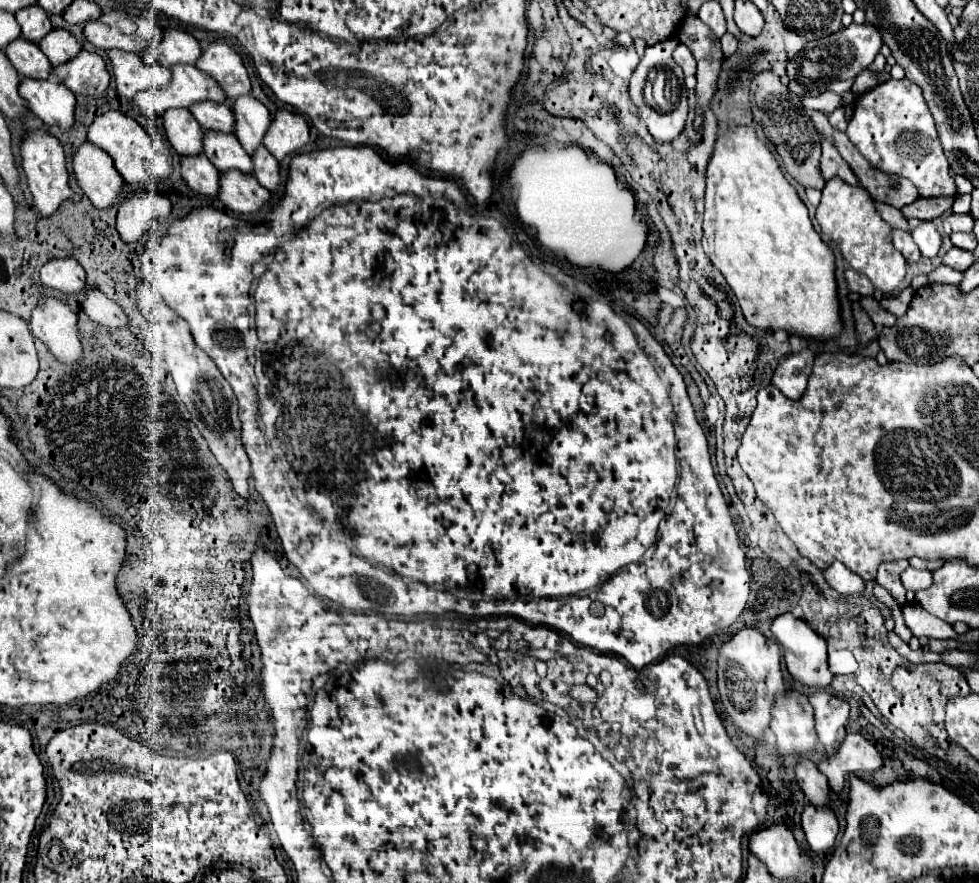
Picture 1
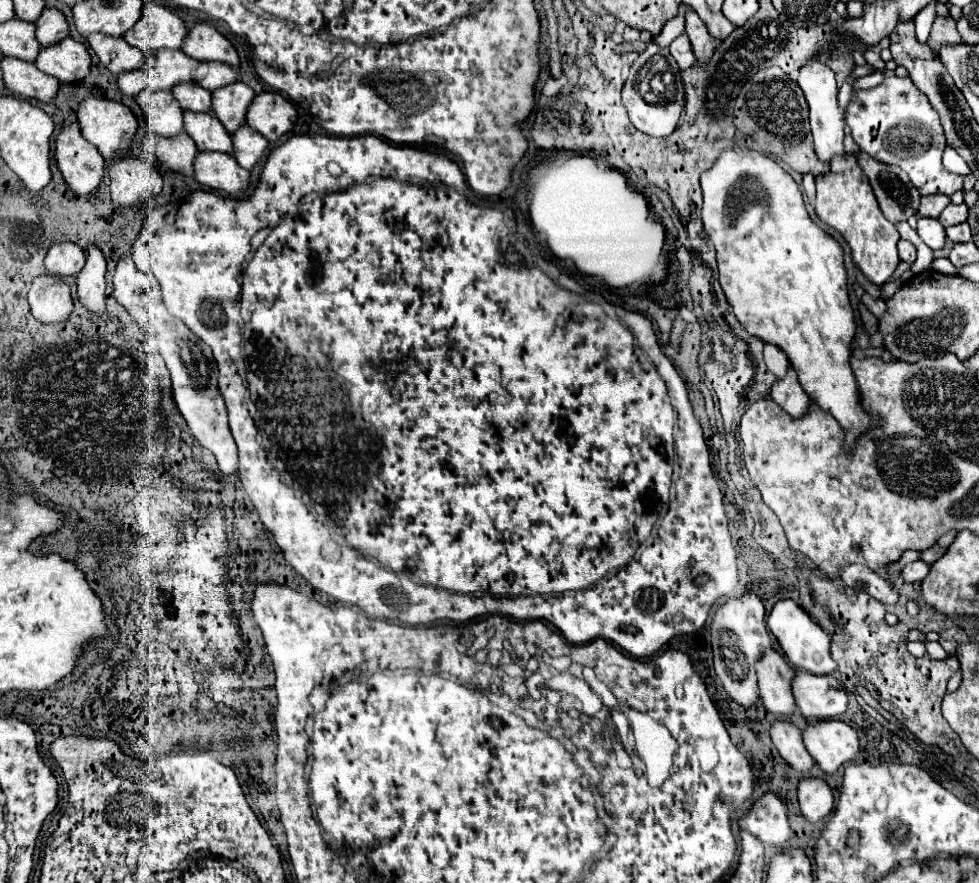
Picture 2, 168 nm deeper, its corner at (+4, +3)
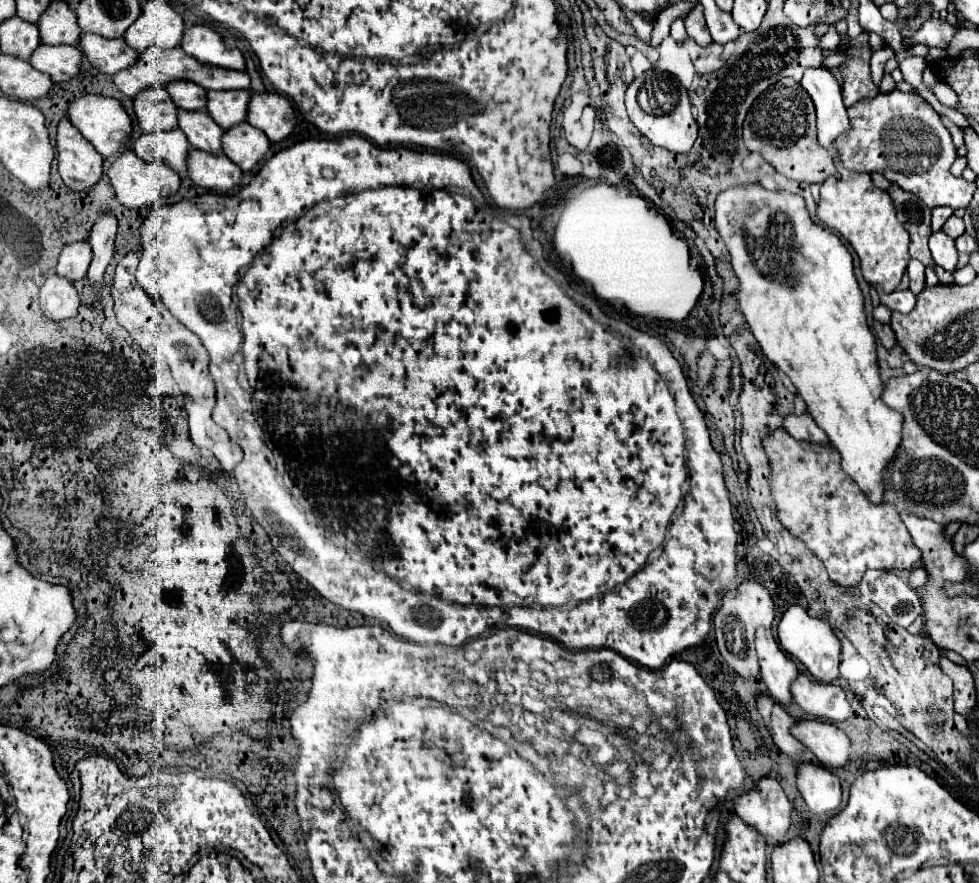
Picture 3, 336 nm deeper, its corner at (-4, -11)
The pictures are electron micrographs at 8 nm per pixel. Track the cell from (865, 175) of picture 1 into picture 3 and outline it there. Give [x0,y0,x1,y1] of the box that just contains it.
[887,184,933,266]

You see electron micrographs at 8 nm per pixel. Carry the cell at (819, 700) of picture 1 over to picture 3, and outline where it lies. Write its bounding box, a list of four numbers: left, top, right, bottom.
[791,674,851,724]

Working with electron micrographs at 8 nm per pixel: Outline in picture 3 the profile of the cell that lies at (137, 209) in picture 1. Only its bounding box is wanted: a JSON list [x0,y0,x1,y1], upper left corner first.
[107,150,179,208]

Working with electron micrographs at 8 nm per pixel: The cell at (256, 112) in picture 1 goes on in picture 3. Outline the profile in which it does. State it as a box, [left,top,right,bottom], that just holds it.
[207,90,251,130]

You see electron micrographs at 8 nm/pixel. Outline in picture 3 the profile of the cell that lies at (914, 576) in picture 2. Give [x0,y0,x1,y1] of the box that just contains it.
[909,568,927,588]

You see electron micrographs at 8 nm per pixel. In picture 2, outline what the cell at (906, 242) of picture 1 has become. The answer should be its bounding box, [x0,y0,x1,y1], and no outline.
[897,240,917,264]

